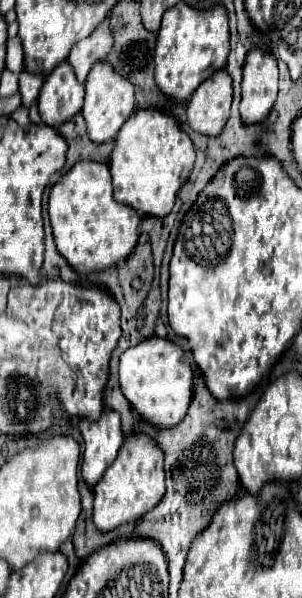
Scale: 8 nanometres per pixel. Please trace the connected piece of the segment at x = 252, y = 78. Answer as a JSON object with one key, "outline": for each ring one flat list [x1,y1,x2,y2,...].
{"outline":[[253,48,247,54,241,82,241,120,257,124,269,116,277,98,277,60,271,52]]}

